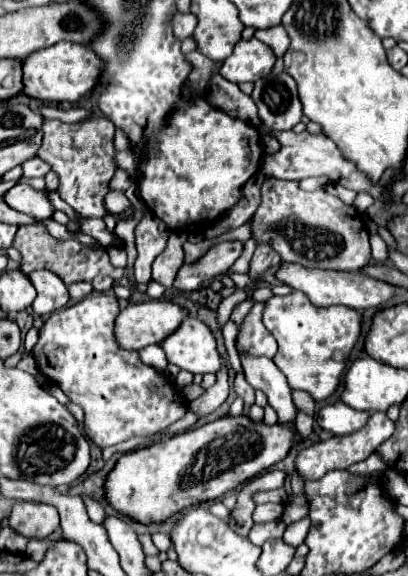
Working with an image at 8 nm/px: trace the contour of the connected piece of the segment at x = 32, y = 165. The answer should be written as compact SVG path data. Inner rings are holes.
M32 157L22 163L22 169L24 169L24 177L32 179L32 177L44 177L50 171L50 165L40 157Z

